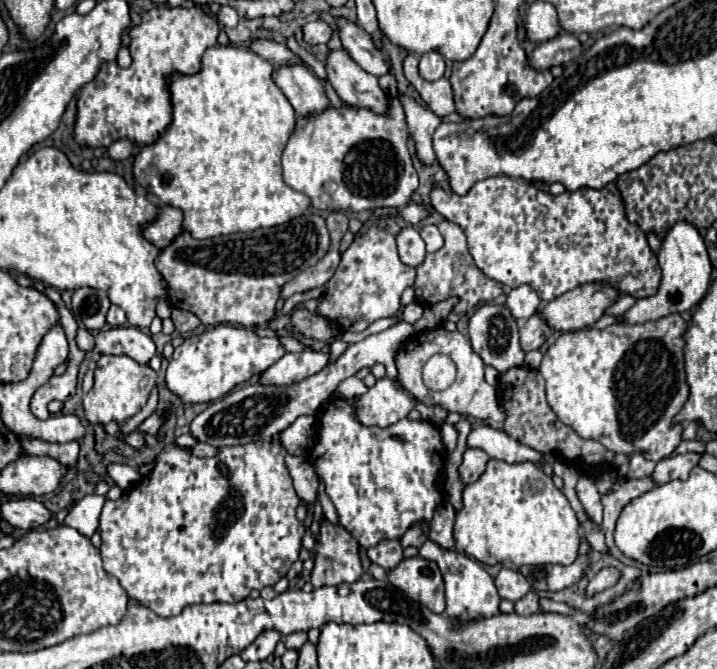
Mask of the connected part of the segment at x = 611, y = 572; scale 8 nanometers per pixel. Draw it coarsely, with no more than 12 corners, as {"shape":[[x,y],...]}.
{"shape":[[603,568],[587,585],[593,596],[617,583],[621,573]]}

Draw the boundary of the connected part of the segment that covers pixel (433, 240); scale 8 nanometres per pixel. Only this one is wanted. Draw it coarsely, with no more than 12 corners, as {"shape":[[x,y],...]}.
{"shape":[[433,224],[421,228],[427,252],[443,246],[443,236]]}

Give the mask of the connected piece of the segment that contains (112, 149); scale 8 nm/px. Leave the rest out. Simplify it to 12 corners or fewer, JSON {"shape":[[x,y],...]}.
{"shape":[[125,138],[109,146],[113,160],[125,160],[135,152],[133,142]]}

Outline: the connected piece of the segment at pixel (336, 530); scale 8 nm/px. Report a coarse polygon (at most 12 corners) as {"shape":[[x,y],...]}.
{"shape":[[321,520],[313,588],[363,576],[357,540]]}

